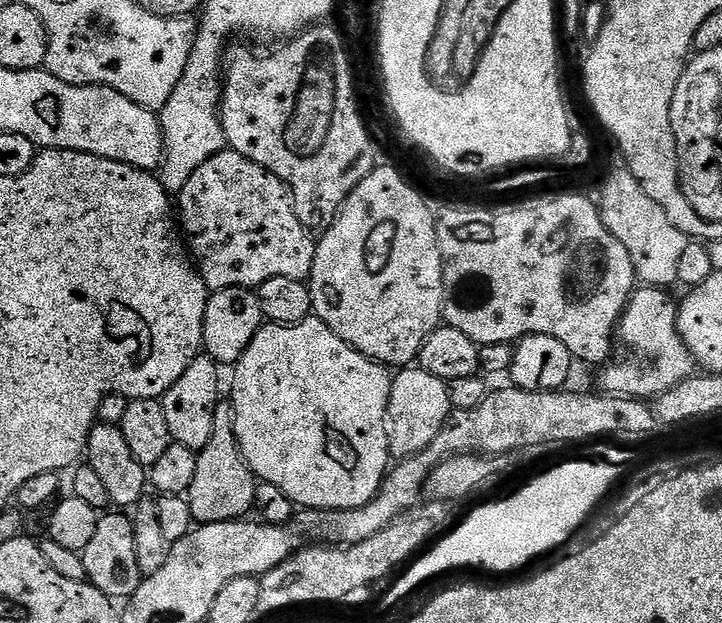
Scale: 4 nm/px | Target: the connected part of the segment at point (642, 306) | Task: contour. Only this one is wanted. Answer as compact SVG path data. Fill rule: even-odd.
M647 286L637 287L632 293L618 325L619 347L621 344L632 357L621 364L609 363L603 369L605 393L652 402L693 375L694 361L678 330L678 304L668 295L663 288Z

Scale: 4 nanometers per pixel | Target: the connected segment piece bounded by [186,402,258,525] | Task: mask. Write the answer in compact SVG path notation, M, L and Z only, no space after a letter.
M221 402L217 406L210 442L206 442L206 446L200 449L196 461L200 468L194 470L194 482L190 482L186 498L197 525L243 520L255 509L258 481L244 461L244 455L236 441L231 403Z

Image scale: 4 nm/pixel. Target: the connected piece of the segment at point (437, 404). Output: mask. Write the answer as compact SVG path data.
M405 366L393 375L392 389L386 414L388 455L393 461L409 460L414 454L426 450L442 430L453 411L445 380L422 370L419 366Z

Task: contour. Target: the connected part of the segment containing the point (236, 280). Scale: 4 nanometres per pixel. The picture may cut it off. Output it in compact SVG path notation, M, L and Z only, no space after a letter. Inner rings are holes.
M231 150L219 152L190 174L190 182L186 182L178 194L178 220L187 251L204 284L212 292L227 288L256 290L261 284L270 282L270 278L307 281L312 275L317 241L298 218L291 188L270 170L258 166L258 162L242 158L242 154Z

